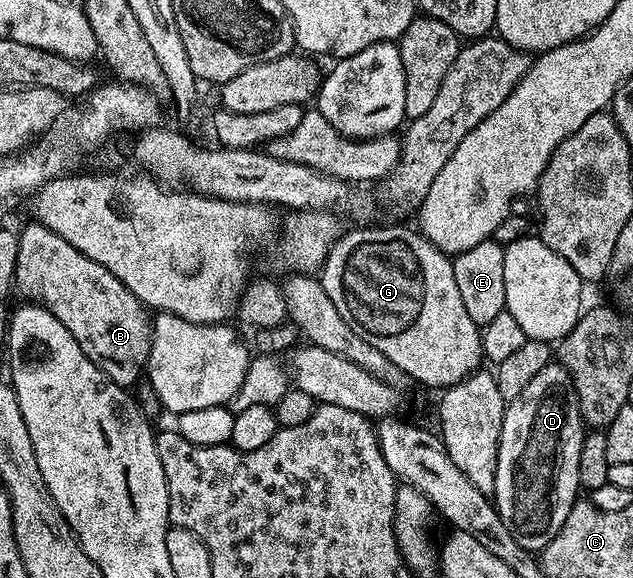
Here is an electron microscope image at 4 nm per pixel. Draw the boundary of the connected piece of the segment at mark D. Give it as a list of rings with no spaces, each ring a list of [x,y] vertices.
[[[558,361],[548,363],[546,369],[537,373],[534,381],[522,389],[519,397],[511,400],[504,408],[494,502],[496,511],[502,517],[506,529],[510,529],[514,541],[518,541],[518,545],[525,547],[529,553],[539,553],[554,538],[558,529],[562,529],[562,521],[566,521],[566,513],[570,513],[577,501],[581,490],[578,461],[585,434],[586,424],[580,415],[574,381]]]

